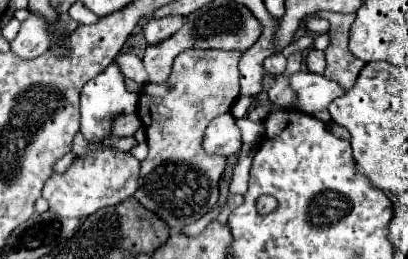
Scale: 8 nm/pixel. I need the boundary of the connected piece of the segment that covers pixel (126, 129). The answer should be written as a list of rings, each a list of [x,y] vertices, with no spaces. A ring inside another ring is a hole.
[[[117,115],[115,123],[111,125],[111,135],[107,137],[127,137],[135,135],[135,131],[141,127],[141,121],[137,115]]]

